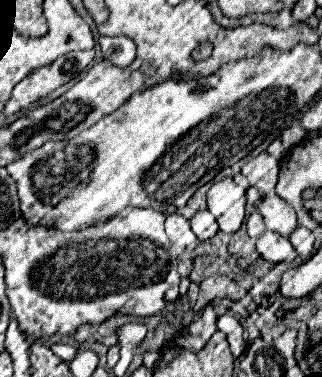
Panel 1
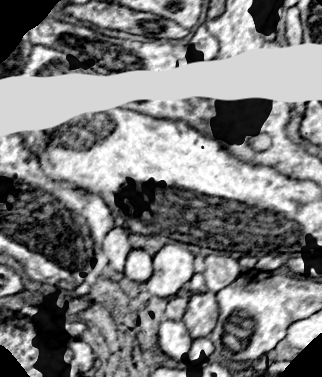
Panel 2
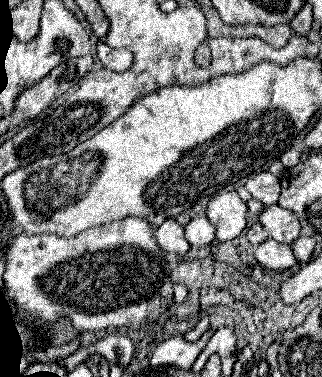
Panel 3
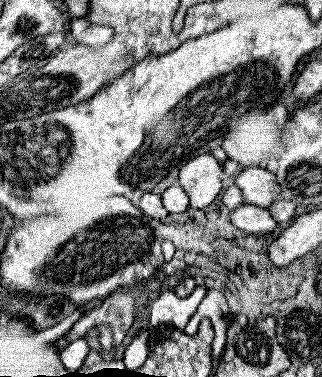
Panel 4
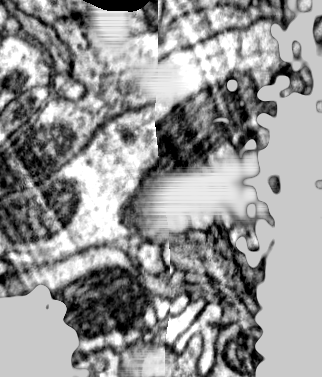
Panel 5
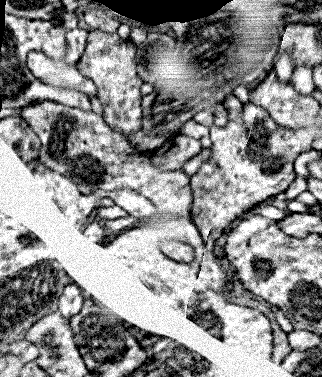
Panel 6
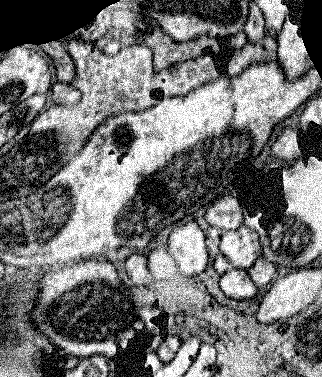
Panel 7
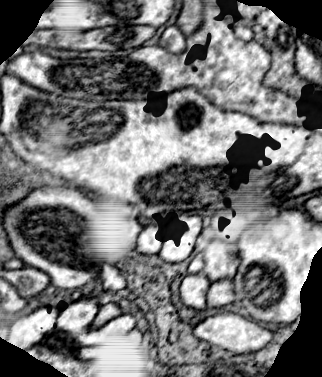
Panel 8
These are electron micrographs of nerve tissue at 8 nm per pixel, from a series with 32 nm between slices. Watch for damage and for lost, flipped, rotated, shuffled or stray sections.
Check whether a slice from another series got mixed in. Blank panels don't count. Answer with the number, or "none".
6

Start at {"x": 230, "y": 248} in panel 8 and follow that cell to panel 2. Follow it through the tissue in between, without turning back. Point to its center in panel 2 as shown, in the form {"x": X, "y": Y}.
{"x": 202, "y": 315}

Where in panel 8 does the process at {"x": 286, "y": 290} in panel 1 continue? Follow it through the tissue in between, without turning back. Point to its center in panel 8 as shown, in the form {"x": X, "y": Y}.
{"x": 233, "y": 332}

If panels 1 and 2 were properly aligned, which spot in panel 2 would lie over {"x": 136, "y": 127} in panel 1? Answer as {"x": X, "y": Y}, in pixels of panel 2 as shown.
{"x": 154, "y": 146}

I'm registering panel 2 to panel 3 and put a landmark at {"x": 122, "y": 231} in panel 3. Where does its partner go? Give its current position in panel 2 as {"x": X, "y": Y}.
{"x": 88, "y": 202}

